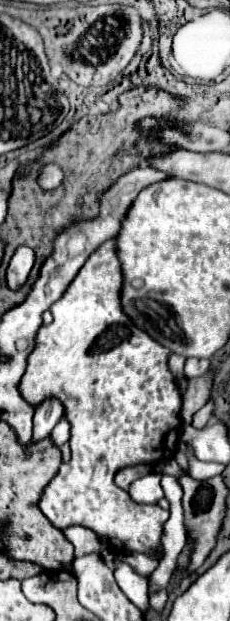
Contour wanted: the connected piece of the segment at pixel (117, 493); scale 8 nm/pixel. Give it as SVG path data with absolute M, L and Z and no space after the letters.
M109 239L99 249L95 249L85 261L85 267L81 267L71 287L65 291L63 299L59 299L59 303L51 307L53 323L51 327L39 329L37 347L29 359L19 389L33 407L37 407L39 399L45 399L47 395L59 395L65 405L65 417L71 423L71 459L61 465L61 471L41 493L39 509L43 511L43 515L57 529L83 525L95 531L99 537L107 539L111 547L123 547L135 553L151 553L161 545L159 533L163 533L163 523L169 519L169 511L163 511L159 505L135 503L133 499L129 499L127 491L115 485L113 477L123 467L131 467L135 463L159 463L175 455L181 427L181 393L175 377L167 367L171 351L151 339L145 331L137 329L121 309L123 273L115 251L115 239Z

